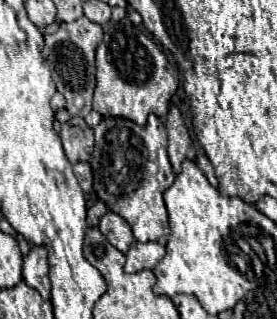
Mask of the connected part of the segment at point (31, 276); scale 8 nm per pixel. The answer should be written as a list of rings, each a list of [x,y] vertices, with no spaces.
[[[32,248],[30,254],[24,260],[22,270],[24,282],[38,290],[40,296],[48,302],[50,300],[50,280],[48,280],[48,260],[46,260],[46,248]]]

